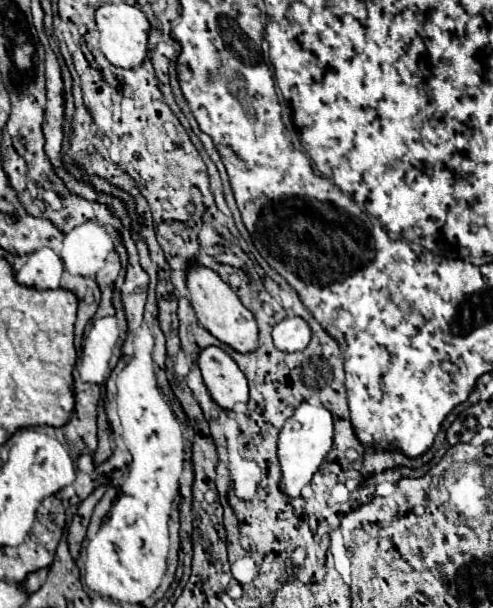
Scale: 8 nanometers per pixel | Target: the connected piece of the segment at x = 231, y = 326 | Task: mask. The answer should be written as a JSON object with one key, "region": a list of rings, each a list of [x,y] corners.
{"region":[[[193,266],[187,274],[187,288],[191,294],[191,306],[195,308],[199,324],[211,332],[217,340],[231,346],[235,352],[251,354],[259,346],[259,328],[255,316],[241,304],[237,294],[209,268]]]}

